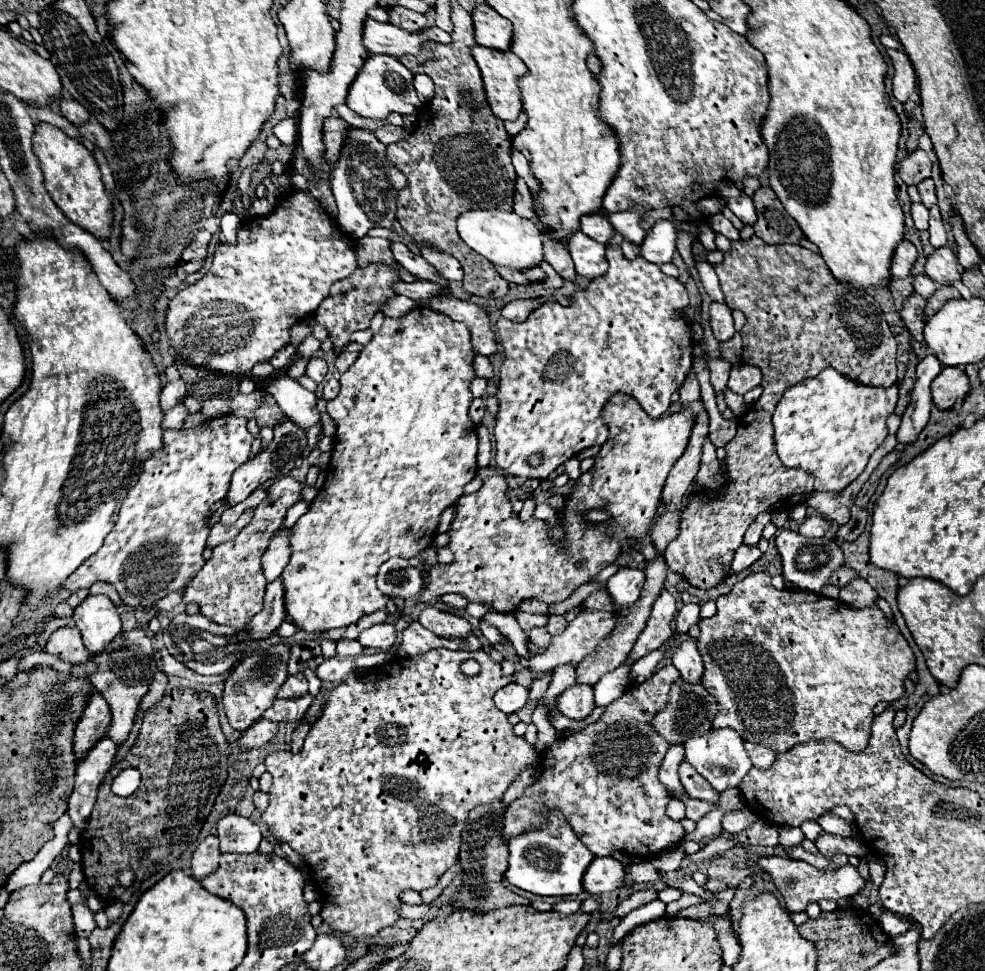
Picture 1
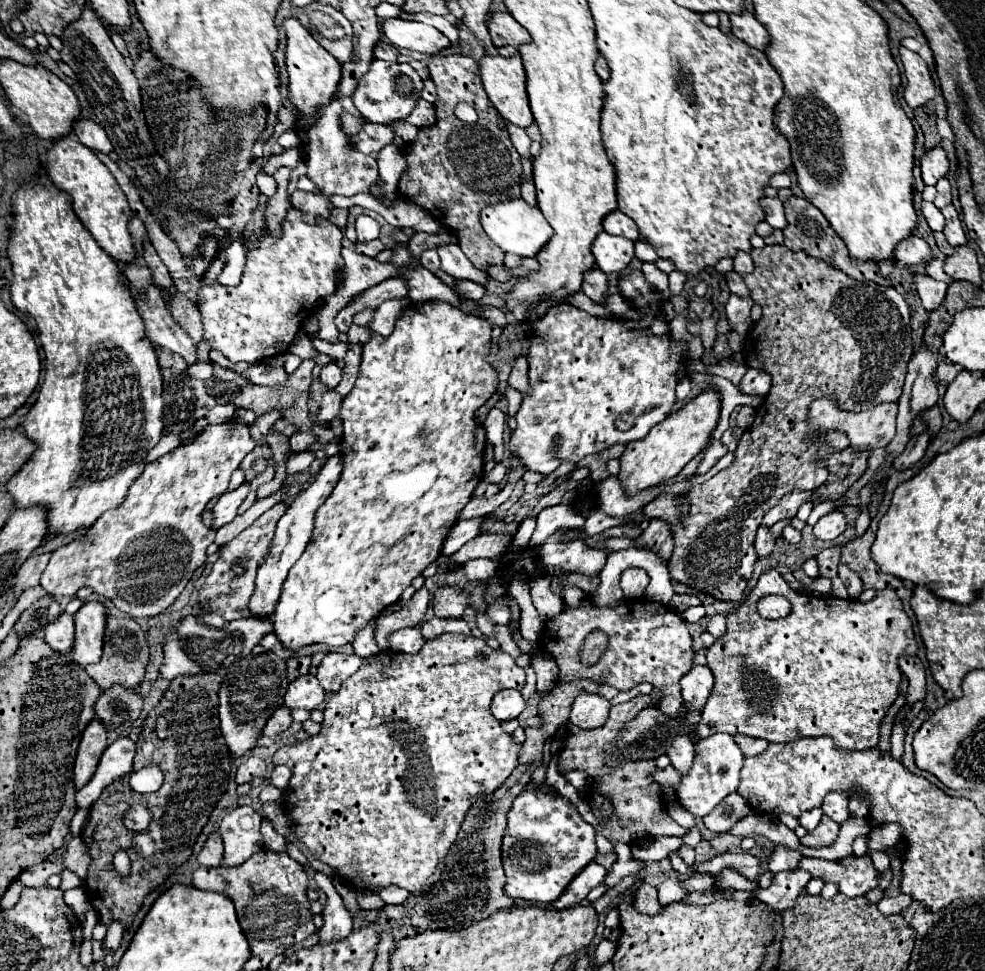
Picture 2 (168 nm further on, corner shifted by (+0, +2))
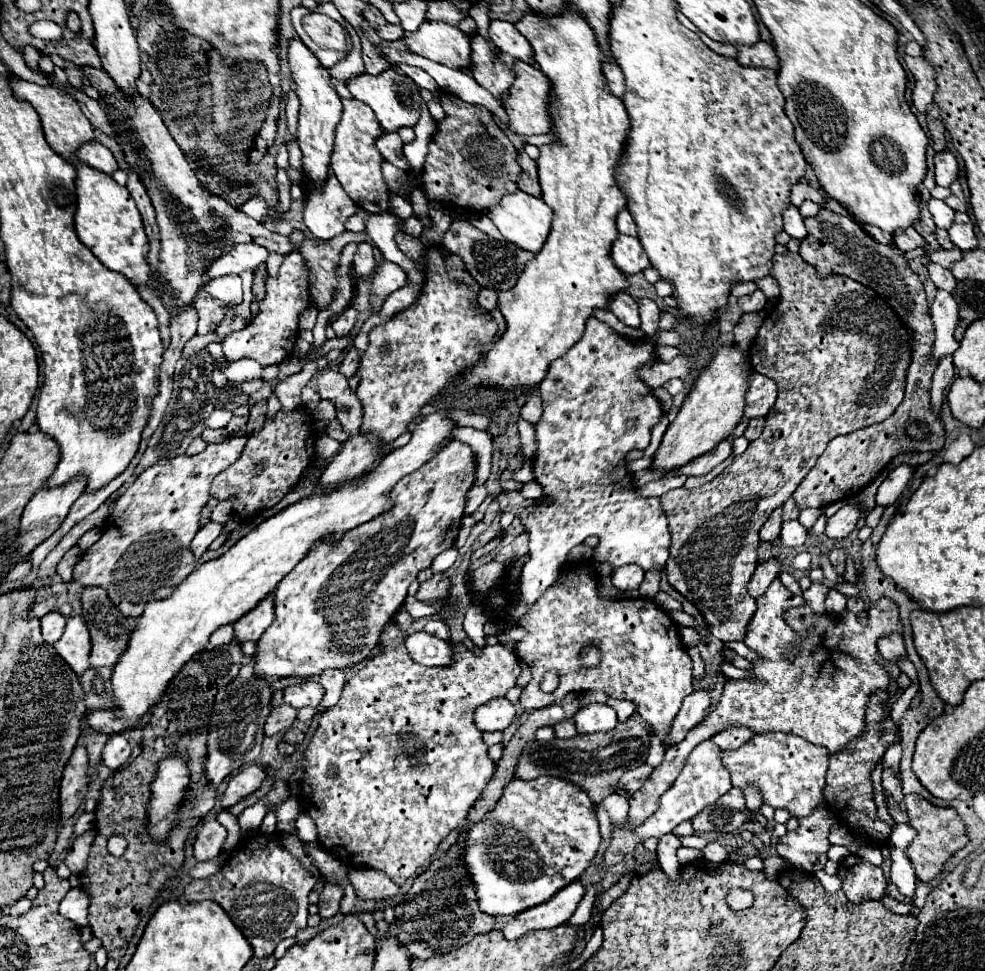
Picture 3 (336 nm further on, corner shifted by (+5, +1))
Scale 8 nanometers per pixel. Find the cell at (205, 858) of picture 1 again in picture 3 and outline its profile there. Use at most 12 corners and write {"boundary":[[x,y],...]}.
{"boundary":[[209,819],[201,825],[193,855],[197,861],[215,859],[227,829]]}

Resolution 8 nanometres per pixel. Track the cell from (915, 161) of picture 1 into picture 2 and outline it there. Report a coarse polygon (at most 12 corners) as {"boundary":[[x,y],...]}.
{"boundary":[[940,146],[924,152],[920,172],[924,184],[934,186],[948,172]]}

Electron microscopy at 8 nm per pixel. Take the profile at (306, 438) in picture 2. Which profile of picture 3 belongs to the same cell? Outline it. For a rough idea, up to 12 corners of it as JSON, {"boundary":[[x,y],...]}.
{"boundary":[[321,371],[317,393],[337,407],[351,437],[361,427],[361,401],[345,375]]}

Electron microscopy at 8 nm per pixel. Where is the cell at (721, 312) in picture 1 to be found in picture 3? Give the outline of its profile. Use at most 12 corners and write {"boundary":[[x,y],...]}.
{"boundary":[[765,293],[741,297],[739,305],[745,313],[761,311],[767,303]]}

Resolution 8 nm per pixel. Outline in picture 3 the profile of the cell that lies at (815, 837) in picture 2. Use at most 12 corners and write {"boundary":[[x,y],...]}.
{"boundary":[[827,805],[799,819],[777,853],[811,871],[829,849],[835,817]]}

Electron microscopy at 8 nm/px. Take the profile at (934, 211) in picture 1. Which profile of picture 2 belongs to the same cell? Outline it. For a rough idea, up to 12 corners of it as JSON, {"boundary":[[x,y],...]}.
{"boundary":[[944,206],[944,236],[950,246],[966,244],[964,224],[954,206]]}

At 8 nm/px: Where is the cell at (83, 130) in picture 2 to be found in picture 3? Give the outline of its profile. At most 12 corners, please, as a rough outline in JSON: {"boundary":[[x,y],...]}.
{"boundary":[[97,141],[81,145],[77,159],[111,175],[119,169],[113,153]]}

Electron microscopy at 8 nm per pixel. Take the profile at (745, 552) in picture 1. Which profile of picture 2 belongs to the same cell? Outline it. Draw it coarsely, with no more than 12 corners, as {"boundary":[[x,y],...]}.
{"boundary":[[766,526],[758,528],[754,548],[764,558],[774,550],[774,538]]}

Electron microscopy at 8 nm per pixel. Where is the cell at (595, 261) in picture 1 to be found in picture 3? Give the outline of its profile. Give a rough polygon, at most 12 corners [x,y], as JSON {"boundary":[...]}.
{"boundary":[[619,235],[611,257],[625,275],[651,267],[639,237]]}

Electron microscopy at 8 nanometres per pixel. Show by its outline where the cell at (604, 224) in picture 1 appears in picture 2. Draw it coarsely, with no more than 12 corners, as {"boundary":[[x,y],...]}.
{"boundary":[[620,210],[602,220],[604,232],[636,240],[636,224]]}

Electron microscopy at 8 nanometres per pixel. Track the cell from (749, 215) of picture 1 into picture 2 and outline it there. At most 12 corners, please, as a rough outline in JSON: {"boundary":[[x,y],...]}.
{"boundary":[[778,198],[762,202],[766,222],[772,228],[784,228],[784,208]]}

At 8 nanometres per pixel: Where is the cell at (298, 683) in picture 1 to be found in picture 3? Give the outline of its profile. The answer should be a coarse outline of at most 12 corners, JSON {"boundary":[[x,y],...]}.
{"boundary":[[305,681],[283,689],[287,705],[317,707],[323,687],[317,681]]}

